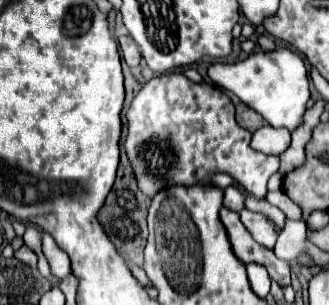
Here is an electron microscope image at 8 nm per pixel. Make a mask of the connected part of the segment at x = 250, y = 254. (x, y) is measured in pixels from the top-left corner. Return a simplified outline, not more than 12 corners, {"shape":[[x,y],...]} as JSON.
{"shape":[[221,209],[219,217],[231,249],[243,265],[257,263],[281,275],[287,261],[249,239],[239,213]]}

